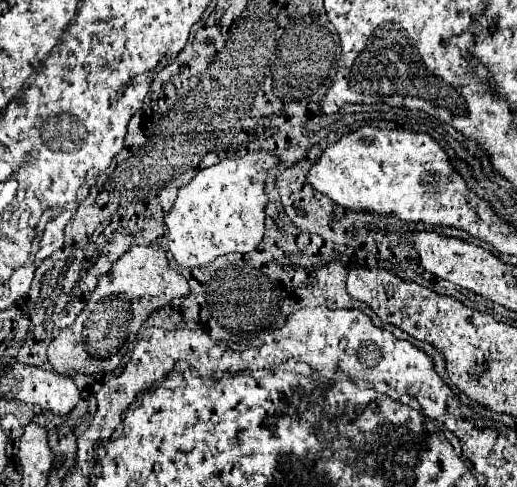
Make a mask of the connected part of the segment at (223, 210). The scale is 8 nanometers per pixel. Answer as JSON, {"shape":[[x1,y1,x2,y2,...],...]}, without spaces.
{"shape":[[248,152,244,158,226,158,204,168,190,184,178,190,178,198,166,216,172,258,182,268,204,266,216,256,230,252,252,252,264,234,264,172,276,164,272,154]]}

